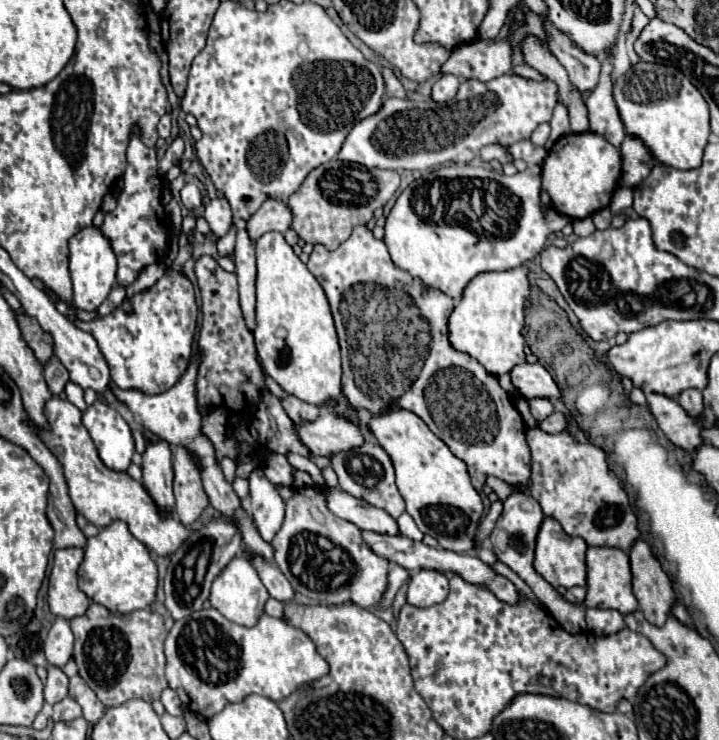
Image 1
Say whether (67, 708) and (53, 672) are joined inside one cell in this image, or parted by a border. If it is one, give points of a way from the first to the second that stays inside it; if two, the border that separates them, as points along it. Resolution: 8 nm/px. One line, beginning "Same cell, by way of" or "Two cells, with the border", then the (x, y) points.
Two cells, with the border (49, 707), (54, 705), (54, 703), (57, 703), (59, 700), (64, 699), (64, 697), (69, 696)

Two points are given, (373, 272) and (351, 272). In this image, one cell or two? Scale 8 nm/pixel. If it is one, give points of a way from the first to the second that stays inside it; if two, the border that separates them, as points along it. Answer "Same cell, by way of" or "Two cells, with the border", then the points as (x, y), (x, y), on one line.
Same cell, by way of (360, 276)

